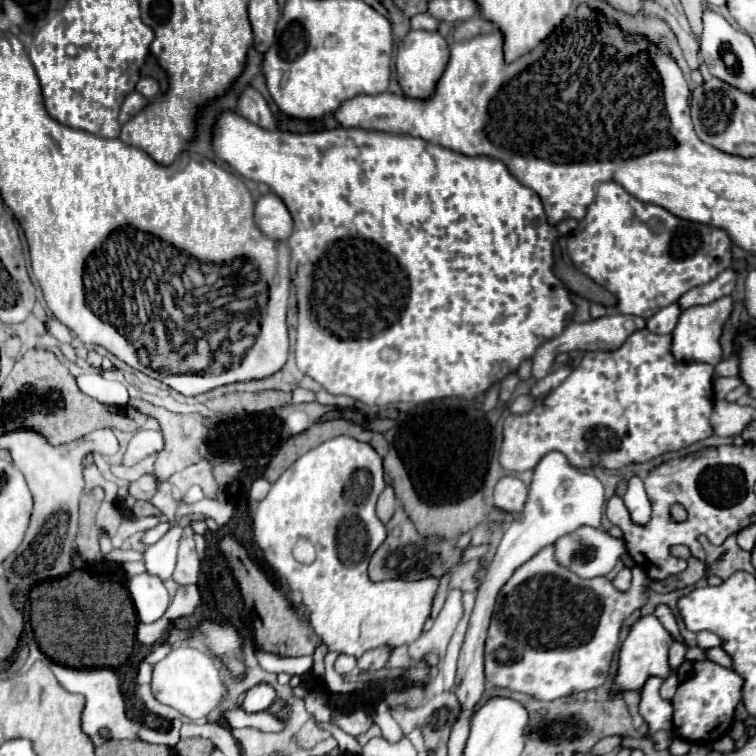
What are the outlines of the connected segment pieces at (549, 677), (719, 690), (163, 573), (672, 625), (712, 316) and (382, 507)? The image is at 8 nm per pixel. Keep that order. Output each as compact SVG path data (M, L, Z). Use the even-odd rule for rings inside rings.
M547 546L529 562L515 570L503 586L491 618L491 628L485 642L485 678L497 688L531 694L537 700L555 700L565 694L599 688L607 680L609 664L619 648L619 628L633 610L639 610L649 600L649 584L641 568L633 568L633 588L619 592L607 578L577 578L571 570L553 562L553 548Z
M709 660L693 662L693 672L679 684L677 694L671 700L675 708L673 724L677 734L689 742L717 740L721 732L727 732L733 724L733 714L741 700L741 686L743 678L731 668L723 668Z
M173 526L159 542L151 544L143 552L147 574L157 576L161 580L171 578L171 574L175 570L175 558L177 558L179 540L181 540L181 526Z
M659 604L659 606L655 608L655 612L653 612L653 614L659 618L659 622L665 626L665 630L667 630L671 636L681 638L679 628L677 628L677 620L675 620L675 616L673 616L673 612L671 612L671 608L669 608L669 606Z
M723 296L711 304L703 304L703 306L691 306L687 310L683 310L677 328L673 330L673 354L677 360L685 360L685 362L707 362L707 364L719 364L721 356L723 356L723 348L721 348L721 334L723 334L723 324L729 318L733 310L733 300L731 296Z
M387 486L383 490L379 502L377 502L377 514L379 514L379 518L381 518L383 524L387 524L393 518L393 514L395 514L395 502L397 502L395 492L393 492L391 486Z

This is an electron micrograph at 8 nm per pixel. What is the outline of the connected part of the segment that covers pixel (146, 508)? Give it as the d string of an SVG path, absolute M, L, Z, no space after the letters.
M137 500L137 504L133 506L133 514L135 514L135 518L143 518L143 516L159 514L159 510L151 502L147 502L147 500Z

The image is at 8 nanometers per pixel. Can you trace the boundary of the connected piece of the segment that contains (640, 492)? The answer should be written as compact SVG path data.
M633 476L629 480L629 486L627 486L627 492L623 496L625 500L625 506L633 518L633 522L637 524L645 524L649 522L649 516L651 516L651 502L645 494L645 488L643 488L643 480L639 476Z

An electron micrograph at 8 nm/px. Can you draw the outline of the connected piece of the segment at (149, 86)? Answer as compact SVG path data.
M150 77L141 78L137 84L137 92L145 98L155 98L159 94L159 82Z

